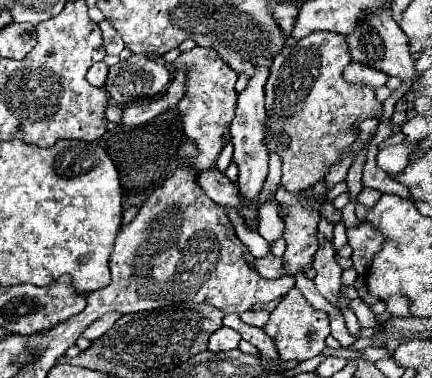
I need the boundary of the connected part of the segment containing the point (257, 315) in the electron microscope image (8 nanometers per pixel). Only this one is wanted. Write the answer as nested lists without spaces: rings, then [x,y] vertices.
[[[248,310],[248,312],[242,312],[240,314],[240,318],[246,322],[246,324],[250,324],[250,326],[258,326],[258,328],[262,328],[266,322],[268,322],[268,316],[270,316],[270,312],[268,310]]]

